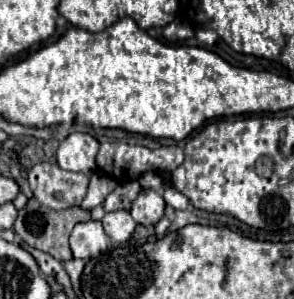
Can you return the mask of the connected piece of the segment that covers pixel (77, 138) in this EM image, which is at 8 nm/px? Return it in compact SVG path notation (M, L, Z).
M72 133L58 147L58 165L66 171L80 171L84 175L92 175L96 169L94 157L98 153L100 143L88 133Z

